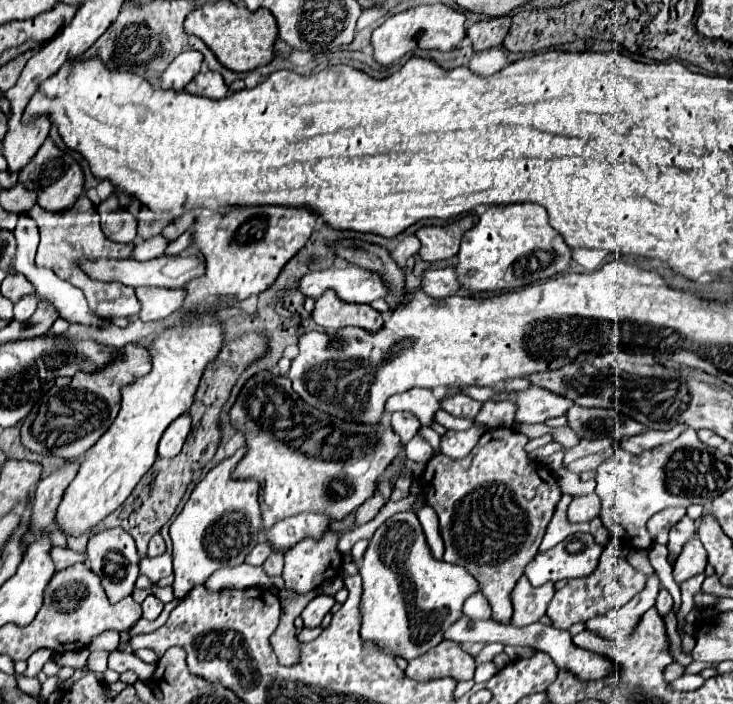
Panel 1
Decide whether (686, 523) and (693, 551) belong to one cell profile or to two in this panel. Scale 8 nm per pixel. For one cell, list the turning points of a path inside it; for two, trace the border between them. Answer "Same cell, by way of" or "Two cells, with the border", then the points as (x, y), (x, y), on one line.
Two cells, with the border (672, 562), (675, 562), (677, 560), (679, 553), (682, 553), (682, 548), (684, 547), (684, 544), (692, 540), (692, 538), (697, 537)

